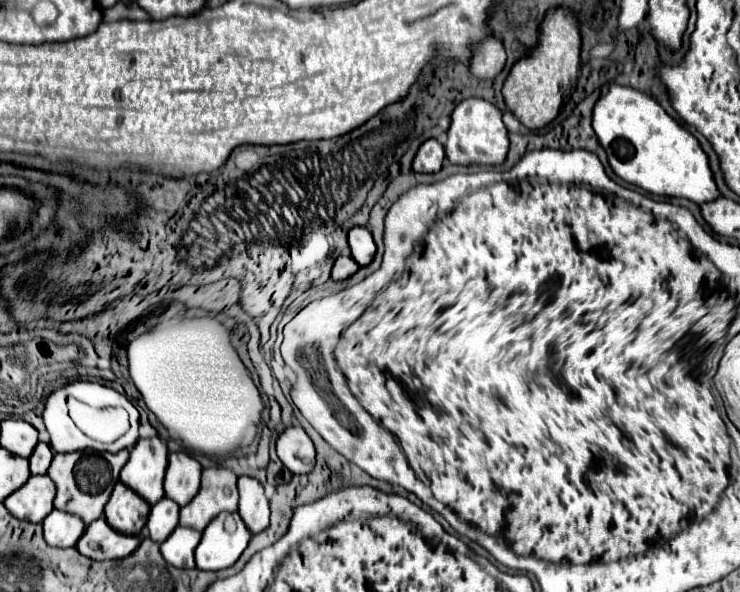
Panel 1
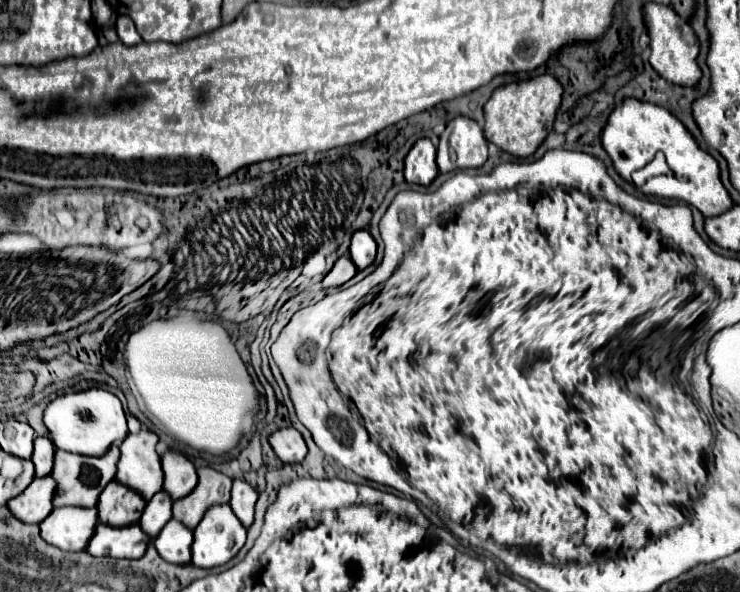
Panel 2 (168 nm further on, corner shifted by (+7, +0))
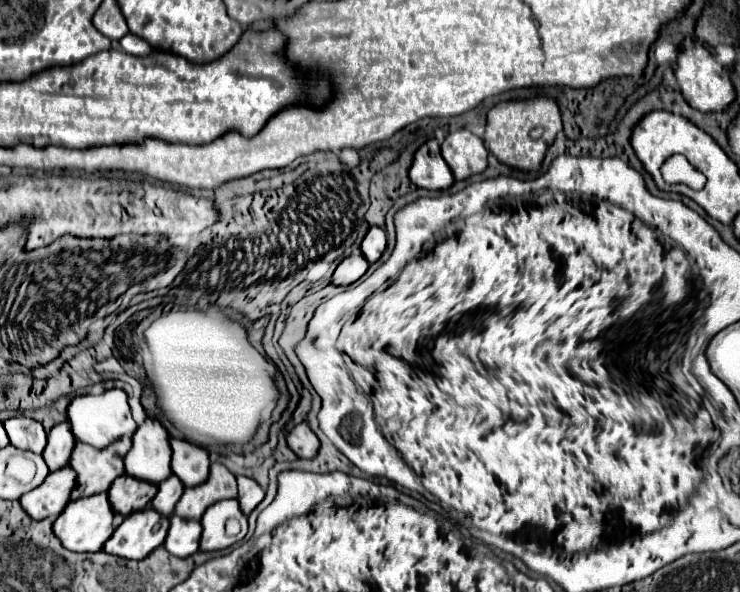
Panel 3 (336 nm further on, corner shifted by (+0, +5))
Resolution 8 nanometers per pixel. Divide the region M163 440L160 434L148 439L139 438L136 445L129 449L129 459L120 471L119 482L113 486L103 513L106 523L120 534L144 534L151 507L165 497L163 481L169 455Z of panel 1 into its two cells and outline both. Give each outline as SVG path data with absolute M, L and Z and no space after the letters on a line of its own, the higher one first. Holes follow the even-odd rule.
M160 434L148 439L139 438L136 445L129 449L129 459L119 475L119 481L122 481L124 485L128 485L128 488L131 488L138 496L143 497L150 504L150 507L165 497L163 481L169 455L166 452L164 442L162 442L163 440L164 438Z
M119 481L113 486L112 495L103 514L106 523L116 532L127 536L139 536L146 530L145 524L150 511L150 504L143 497Z

